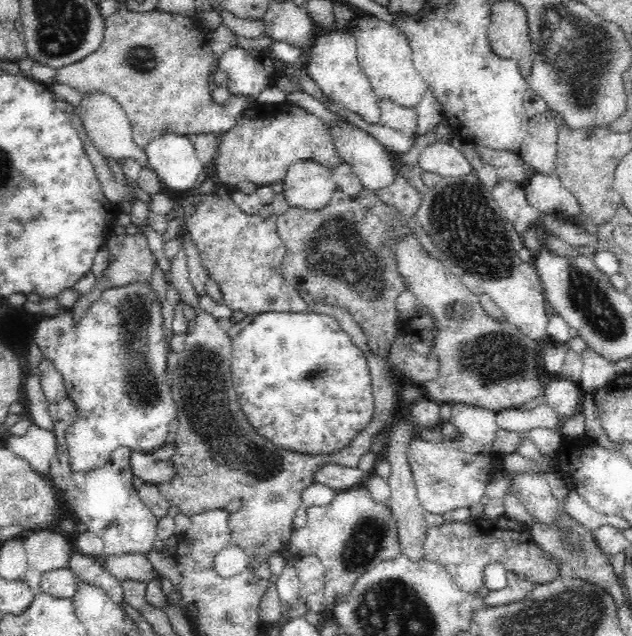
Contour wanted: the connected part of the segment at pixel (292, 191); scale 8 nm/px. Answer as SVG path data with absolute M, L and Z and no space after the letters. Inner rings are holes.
M296 162L290 166L288 176L284 178L284 194L290 208L320 210L326 208L334 190L338 188L332 180L332 174L326 166L316 162Z

